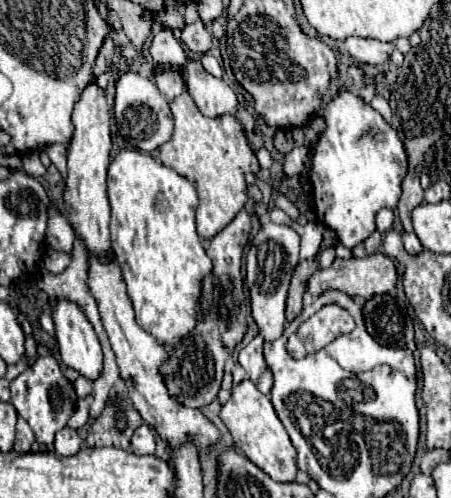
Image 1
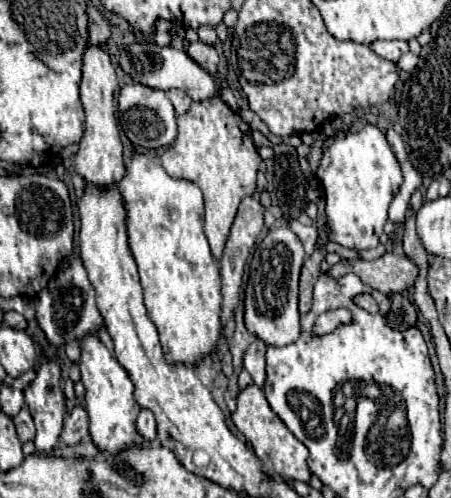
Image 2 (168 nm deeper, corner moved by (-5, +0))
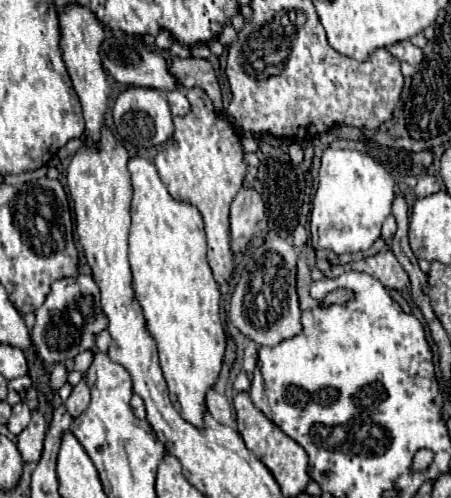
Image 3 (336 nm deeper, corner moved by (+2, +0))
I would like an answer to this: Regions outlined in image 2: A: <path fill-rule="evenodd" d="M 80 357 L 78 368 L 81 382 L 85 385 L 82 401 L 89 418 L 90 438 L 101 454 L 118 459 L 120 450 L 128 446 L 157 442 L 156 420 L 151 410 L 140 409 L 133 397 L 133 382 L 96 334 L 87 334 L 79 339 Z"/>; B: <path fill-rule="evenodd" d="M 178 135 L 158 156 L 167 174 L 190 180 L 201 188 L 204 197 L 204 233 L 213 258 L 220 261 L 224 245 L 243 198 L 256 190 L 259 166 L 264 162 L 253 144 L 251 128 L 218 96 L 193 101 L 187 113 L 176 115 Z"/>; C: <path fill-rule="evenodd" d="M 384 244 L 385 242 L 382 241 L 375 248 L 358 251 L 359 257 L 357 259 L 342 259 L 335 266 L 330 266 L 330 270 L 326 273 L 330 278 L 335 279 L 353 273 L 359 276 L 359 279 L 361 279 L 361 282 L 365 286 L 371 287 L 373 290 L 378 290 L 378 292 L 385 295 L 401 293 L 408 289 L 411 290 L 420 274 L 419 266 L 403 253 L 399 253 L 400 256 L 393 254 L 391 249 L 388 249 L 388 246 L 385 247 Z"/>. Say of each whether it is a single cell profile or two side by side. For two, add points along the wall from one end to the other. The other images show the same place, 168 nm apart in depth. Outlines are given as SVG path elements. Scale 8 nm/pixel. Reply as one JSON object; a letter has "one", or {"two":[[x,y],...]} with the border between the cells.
{"A":{"two":[[140,409],[135,419],[135,428],[146,442]]},"B":"one","C":{"two":[[388,249],[380,256],[371,260],[359,257]]}}

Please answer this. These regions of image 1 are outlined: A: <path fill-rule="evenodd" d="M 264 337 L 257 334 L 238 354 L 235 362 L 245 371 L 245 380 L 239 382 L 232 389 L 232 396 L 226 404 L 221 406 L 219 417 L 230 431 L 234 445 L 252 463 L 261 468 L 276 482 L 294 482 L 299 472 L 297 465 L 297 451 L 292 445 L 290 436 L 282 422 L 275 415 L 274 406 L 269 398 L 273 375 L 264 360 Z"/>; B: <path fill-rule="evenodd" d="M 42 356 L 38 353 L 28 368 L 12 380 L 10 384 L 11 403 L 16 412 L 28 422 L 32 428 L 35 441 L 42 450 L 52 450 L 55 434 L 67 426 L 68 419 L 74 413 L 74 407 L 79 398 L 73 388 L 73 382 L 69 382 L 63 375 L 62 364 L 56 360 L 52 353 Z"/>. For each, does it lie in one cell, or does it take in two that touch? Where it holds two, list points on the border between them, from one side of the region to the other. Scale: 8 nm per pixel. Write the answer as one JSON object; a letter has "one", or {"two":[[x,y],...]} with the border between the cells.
{"A":{"two":[[245,377],[256,387],[268,396]]},"B":"one"}

